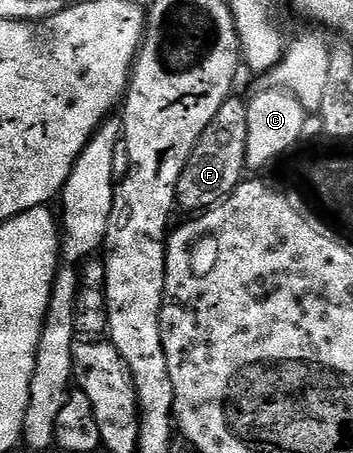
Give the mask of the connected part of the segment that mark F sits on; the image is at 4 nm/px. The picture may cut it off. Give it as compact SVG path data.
M240 95L228 96L219 106L215 118L207 122L203 134L195 142L195 150L187 158L187 166L183 166L183 174L179 174L177 183L176 207L185 214L200 214L221 203L241 184L247 172L247 110L248 103L239 98Z

